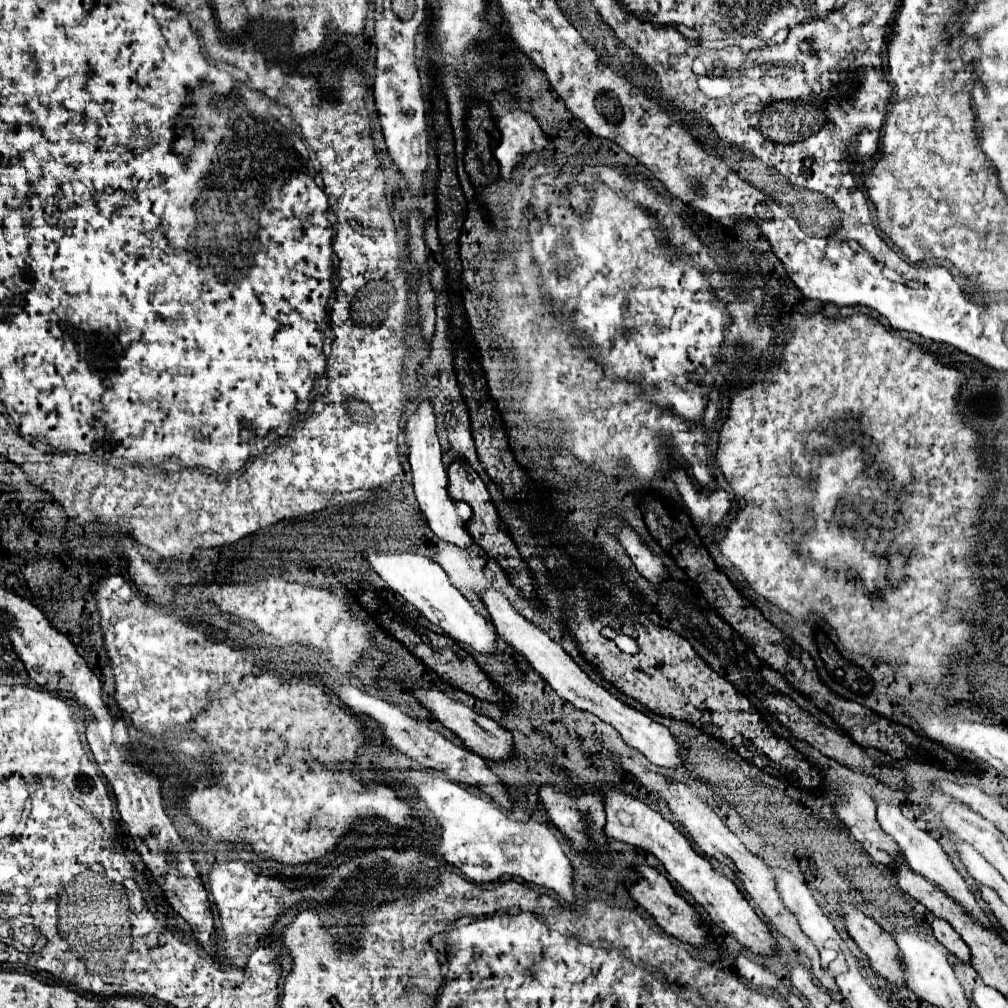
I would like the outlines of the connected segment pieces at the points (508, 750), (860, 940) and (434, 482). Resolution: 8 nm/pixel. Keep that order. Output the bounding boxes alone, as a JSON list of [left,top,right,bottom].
[[413,689,515,761],[841,899,907,987],[407,397,473,549]]

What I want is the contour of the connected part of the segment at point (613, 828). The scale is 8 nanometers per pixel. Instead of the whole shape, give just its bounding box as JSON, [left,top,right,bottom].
[603,789,779,957]

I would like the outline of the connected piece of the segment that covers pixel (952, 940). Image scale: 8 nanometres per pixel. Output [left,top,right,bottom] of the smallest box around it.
[931,917,971,963]

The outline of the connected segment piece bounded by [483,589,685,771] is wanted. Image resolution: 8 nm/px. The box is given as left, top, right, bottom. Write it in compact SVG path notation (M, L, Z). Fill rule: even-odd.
M495 589L485 591L483 593L483 603L487 605L487 609L491 613L491 619L493 619L493 625L497 629L499 637L503 637L515 651L519 651L529 661L529 665L553 687L553 691L557 691L563 699L573 703L577 709L589 711L589 713L597 715L601 721L613 725L613 729L623 737L623 741L629 747L643 753L649 763L659 765L659 767L667 767L667 769L683 769L685 771L683 761L681 761L681 753L679 753L679 745L665 725L649 719L645 713L641 713L635 707L619 701L607 689L593 683L583 673L583 669L555 641L551 641L547 637L547 633L543 633L539 627L535 627L525 617L521 617L519 611L515 611L513 605L507 601L507 597L503 597L499 591L495 591Z

